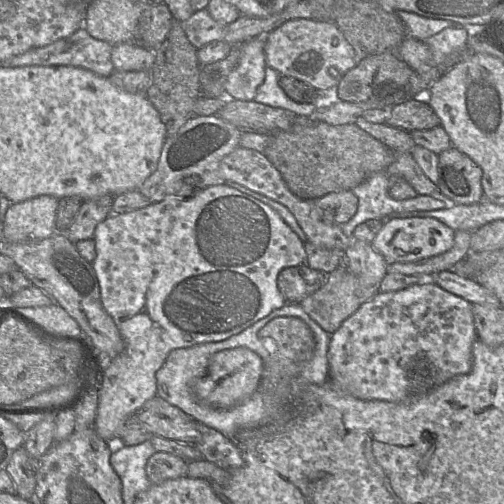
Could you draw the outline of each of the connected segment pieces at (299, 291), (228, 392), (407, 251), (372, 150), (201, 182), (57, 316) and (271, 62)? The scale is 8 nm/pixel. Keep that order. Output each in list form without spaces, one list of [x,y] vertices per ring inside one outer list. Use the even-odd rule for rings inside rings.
[[[307,264],[283,269],[277,278],[280,292],[288,303],[300,303],[319,290],[326,281],[326,274],[310,268]]]
[[[245,347],[222,350],[209,360],[207,372],[193,384],[193,392],[201,401],[219,408],[228,408],[252,395],[261,378],[263,361],[252,350]]]
[[[394,215],[385,220],[372,246],[389,262],[413,262],[442,254],[452,248],[455,230],[432,217]]]
[[[298,116],[287,131],[271,134],[263,155],[280,172],[290,191],[302,199],[317,199],[328,193],[352,190],[376,172],[385,172],[394,151],[359,128],[355,122],[331,125]]]
[[[195,115],[188,120],[175,134],[167,136],[157,169],[152,173],[138,191],[152,202],[160,202],[170,196],[191,197],[199,190],[224,184],[220,169],[221,160],[237,147],[240,147],[242,131],[217,115]],[[194,178],[195,187],[188,194],[182,194],[184,180]]]
[[[57,303],[40,307],[21,307],[19,310],[49,331],[69,336],[84,336],[77,321]]]
[[[291,19],[265,35],[266,65],[280,75],[308,83],[316,90],[339,84],[344,74],[355,67],[355,49],[333,21]]]

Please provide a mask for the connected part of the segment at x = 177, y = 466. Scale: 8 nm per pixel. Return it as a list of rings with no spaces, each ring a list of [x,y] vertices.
[[[155,452],[147,461],[146,473],[152,484],[159,484],[169,479],[187,477],[188,463],[178,456]]]

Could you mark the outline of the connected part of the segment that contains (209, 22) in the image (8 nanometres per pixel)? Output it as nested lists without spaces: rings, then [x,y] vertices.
[[[207,9],[193,12],[182,26],[188,40],[196,49],[224,40],[225,26],[214,20]]]

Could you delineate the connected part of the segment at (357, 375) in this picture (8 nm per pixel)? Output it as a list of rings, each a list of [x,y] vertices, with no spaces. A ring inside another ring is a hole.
[[[428,278],[399,291],[379,291],[331,334],[329,380],[340,390],[361,400],[402,402],[468,373],[473,362],[472,347],[477,339],[472,306]]]

